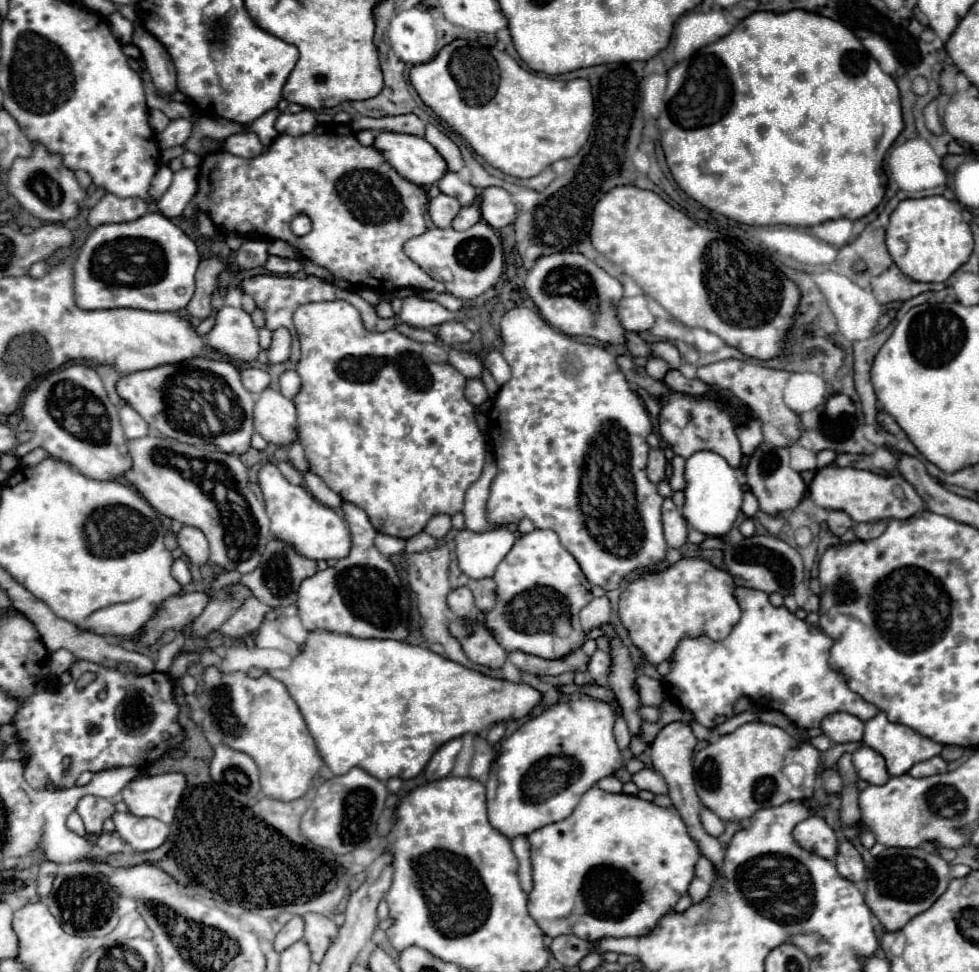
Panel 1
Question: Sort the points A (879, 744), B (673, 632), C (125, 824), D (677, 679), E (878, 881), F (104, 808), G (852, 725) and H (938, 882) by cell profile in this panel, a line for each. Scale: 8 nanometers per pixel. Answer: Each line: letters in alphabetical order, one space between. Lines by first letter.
A
B
C
D
E H
F
G

